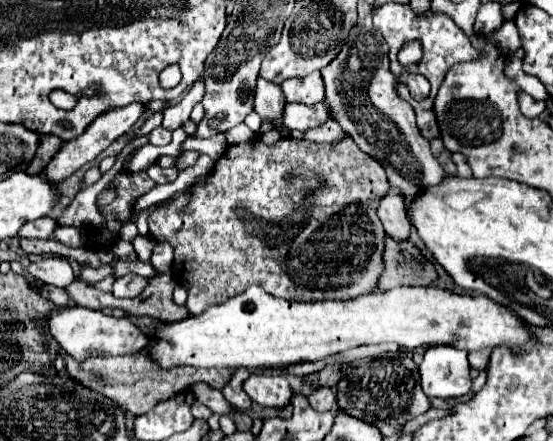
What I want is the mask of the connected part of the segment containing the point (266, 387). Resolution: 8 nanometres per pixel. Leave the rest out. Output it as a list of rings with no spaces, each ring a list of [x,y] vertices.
[[[252,374],[244,382],[244,390],[260,406],[282,408],[282,406],[290,404],[290,398],[292,398],[292,388],[290,388],[286,376]]]

